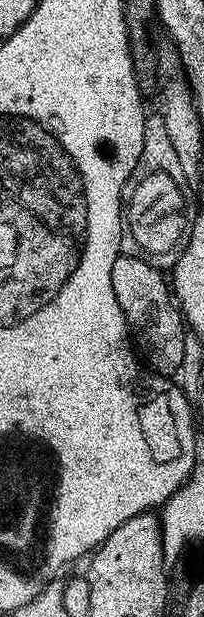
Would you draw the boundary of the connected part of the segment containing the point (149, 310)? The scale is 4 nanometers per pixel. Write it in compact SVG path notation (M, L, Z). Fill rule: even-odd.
M121 254L112 262L112 294L120 302L120 310L126 319L126 326L137 351L144 357L151 369L160 376L173 377L183 361L184 340L188 333L181 308L178 307L171 285L162 277L161 267L149 260Z

